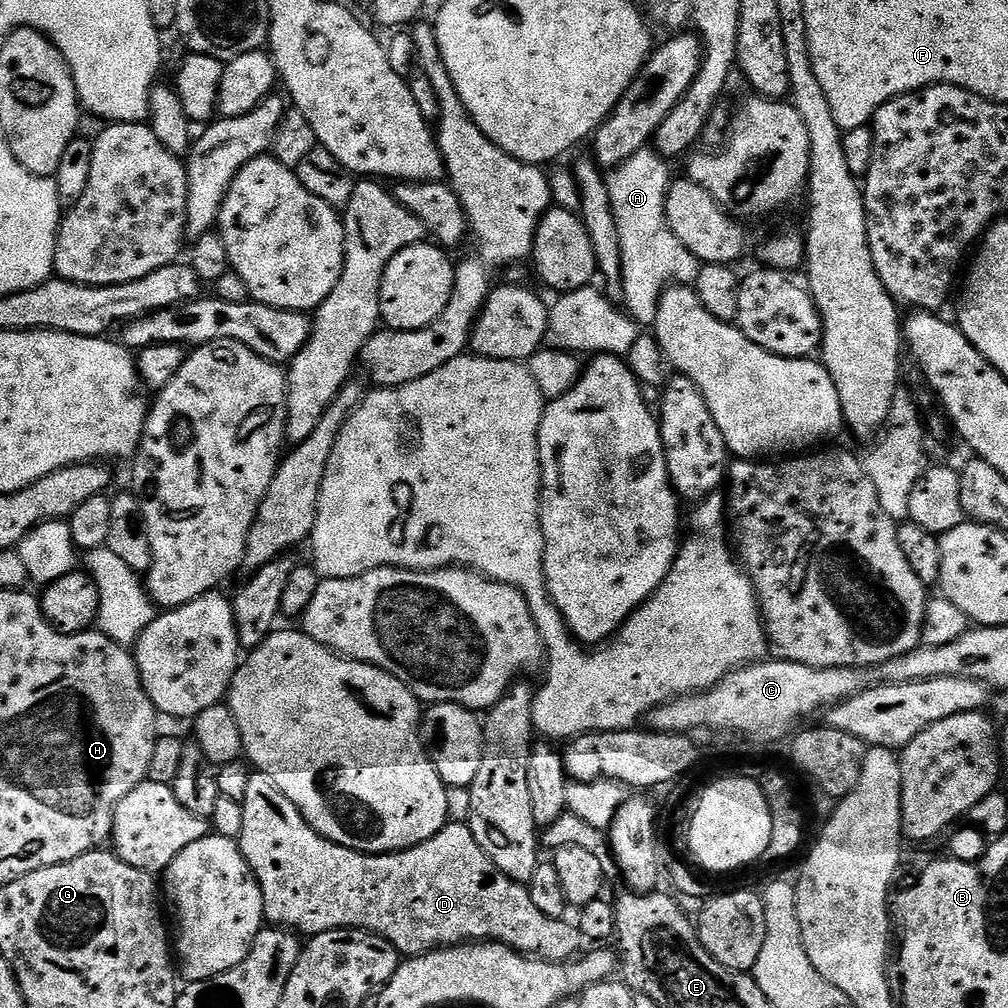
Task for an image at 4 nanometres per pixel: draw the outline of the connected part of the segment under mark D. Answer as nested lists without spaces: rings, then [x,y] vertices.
[[[253,771],[250,782],[246,782],[246,794],[241,803],[241,808],[242,830],[238,843],[246,862],[252,867],[252,872],[260,883],[262,898],[264,899],[264,919],[269,925],[286,928],[308,938],[339,928],[362,928],[366,932],[372,932],[375,936],[389,940],[396,947],[401,957],[404,958],[421,956],[423,952],[432,952],[435,948],[450,948],[454,944],[495,942],[513,948],[515,952],[522,952],[526,956],[535,956],[541,960],[567,962],[579,957],[585,947],[586,941],[581,936],[579,927],[575,923],[568,924],[567,919],[551,920],[549,916],[542,914],[542,910],[538,910],[538,906],[534,906],[534,898],[530,898],[528,888],[519,884],[516,880],[511,880],[502,870],[498,870],[498,866],[494,866],[494,862],[484,853],[482,846],[478,846],[478,842],[472,831],[468,829],[467,823],[450,822],[438,834],[434,834],[434,838],[430,838],[413,848],[407,848],[405,852],[390,852],[383,856],[370,856],[350,850],[346,846],[338,846],[324,836],[320,836],[308,825],[306,818],[302,818],[298,806],[294,806],[294,802],[290,802],[290,798],[286,798],[286,794],[282,794],[282,790],[278,790],[278,786],[274,786],[274,782],[270,782],[270,778],[261,772]]]

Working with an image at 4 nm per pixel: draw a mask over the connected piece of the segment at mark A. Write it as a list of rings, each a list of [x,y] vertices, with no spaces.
[[[643,148],[638,151],[637,154],[631,155],[630,158],[627,159],[626,162],[620,164],[618,167],[613,168],[609,171],[607,175],[608,189],[610,190],[610,200],[611,200],[611,208],[614,210],[615,221],[618,224],[618,234],[620,241],[622,242],[622,262],[623,262],[623,297],[622,302],[624,305],[625,311],[629,316],[632,317],[633,320],[636,321],[641,327],[647,328],[655,325],[657,320],[657,312],[658,312],[658,302],[660,301],[661,294],[664,293],[665,289],[667,289],[672,283],[678,286],[692,286],[695,285],[696,280],[698,278],[698,274],[700,273],[700,269],[702,267],[700,260],[697,259],[696,256],[690,254],[690,250],[687,250],[682,242],[678,242],[676,238],[674,238],[673,231],[670,230],[668,219],[665,216],[665,200],[668,197],[669,186],[672,181],[672,174],[670,174],[668,168],[670,168],[669,163],[664,160],[663,157],[657,155],[657,153],[651,148]]]

